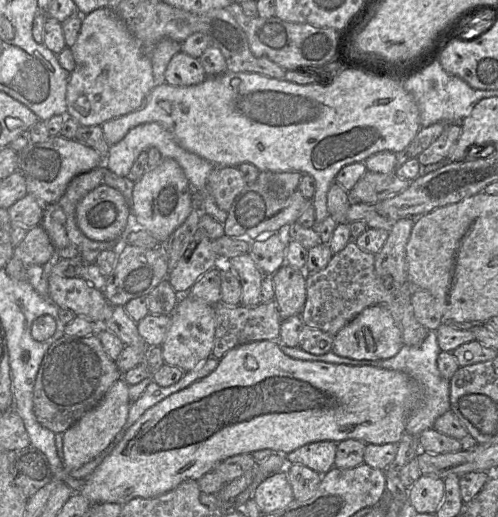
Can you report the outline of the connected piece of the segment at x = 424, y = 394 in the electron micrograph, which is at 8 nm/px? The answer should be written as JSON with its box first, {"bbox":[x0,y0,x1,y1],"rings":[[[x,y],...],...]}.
{"bbox":[281,330,450,437],"rings":[[[435,330],[428,332],[427,337],[420,346],[403,345],[400,351],[392,358],[384,360],[355,360],[336,355],[330,351],[323,355],[314,355],[307,353],[299,347],[288,347],[281,344],[281,351],[293,358],[302,361],[325,361],[333,364],[344,364],[352,366],[370,365],[373,367],[401,371],[409,376],[419,390],[419,401],[409,413],[405,422],[405,432],[418,437],[426,429],[433,428],[436,419],[450,410],[450,383],[445,379],[437,366],[437,358],[440,348],[437,341]]]}

